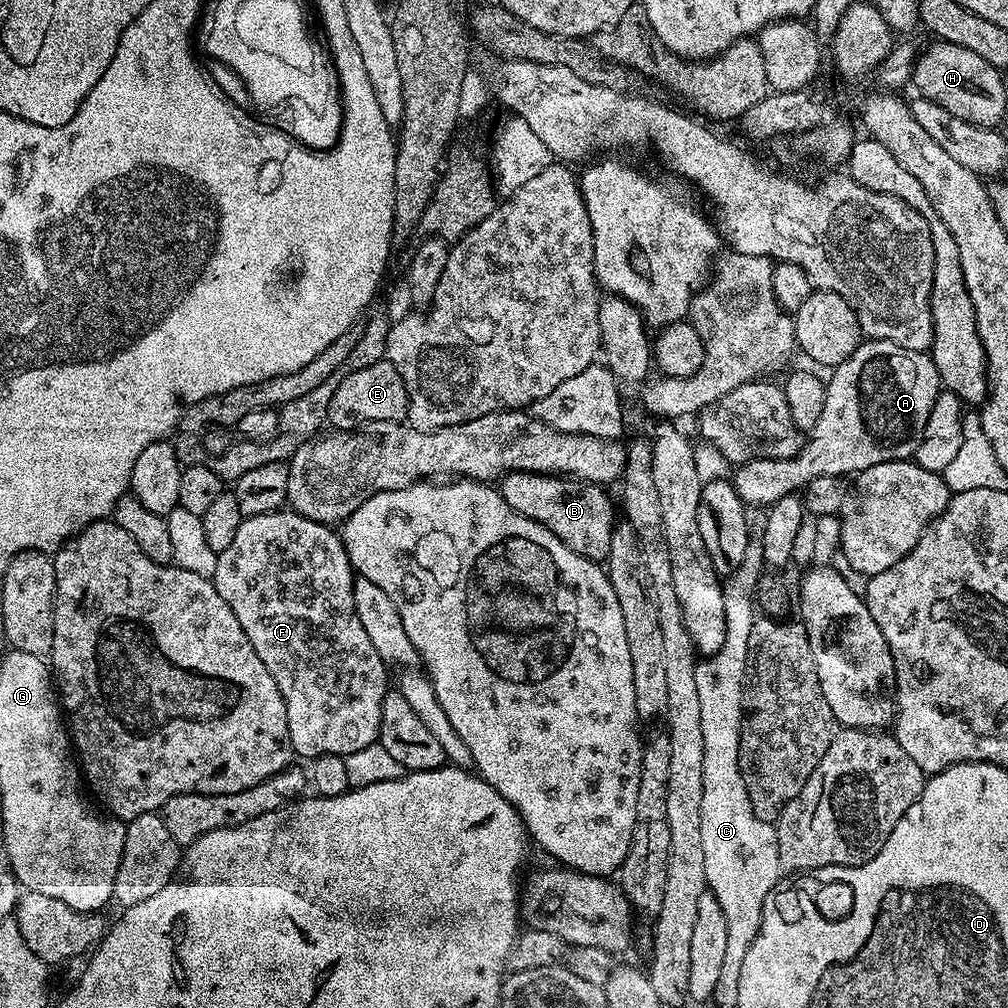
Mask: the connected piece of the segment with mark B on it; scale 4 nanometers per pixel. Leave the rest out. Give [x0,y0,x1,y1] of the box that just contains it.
[498,472,618,561]

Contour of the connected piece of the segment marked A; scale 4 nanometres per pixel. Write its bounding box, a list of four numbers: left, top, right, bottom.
[731,339,942,506]

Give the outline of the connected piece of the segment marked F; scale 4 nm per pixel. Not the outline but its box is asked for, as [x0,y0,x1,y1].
[210,510,390,758]

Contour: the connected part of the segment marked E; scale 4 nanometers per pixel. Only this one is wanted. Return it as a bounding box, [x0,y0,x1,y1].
[327,358,408,429]

